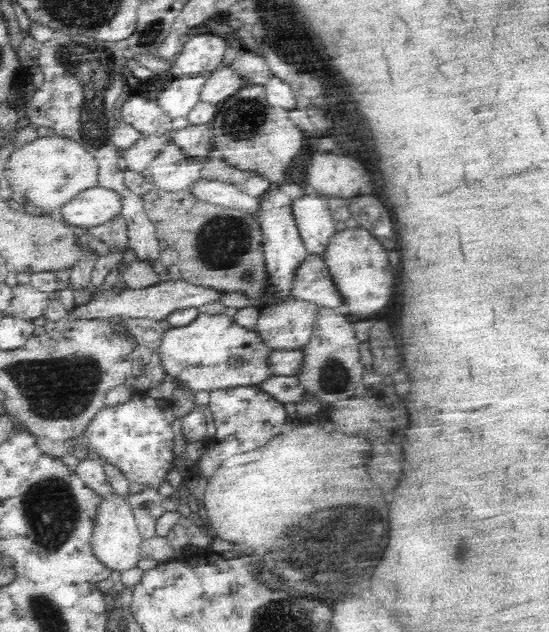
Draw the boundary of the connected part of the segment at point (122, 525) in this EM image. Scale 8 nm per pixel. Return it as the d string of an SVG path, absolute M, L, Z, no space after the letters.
M112 491L102 495L96 508L94 527L91 533L91 549L102 563L112 570L124 571L138 563L139 543L143 538L139 531L129 496Z

